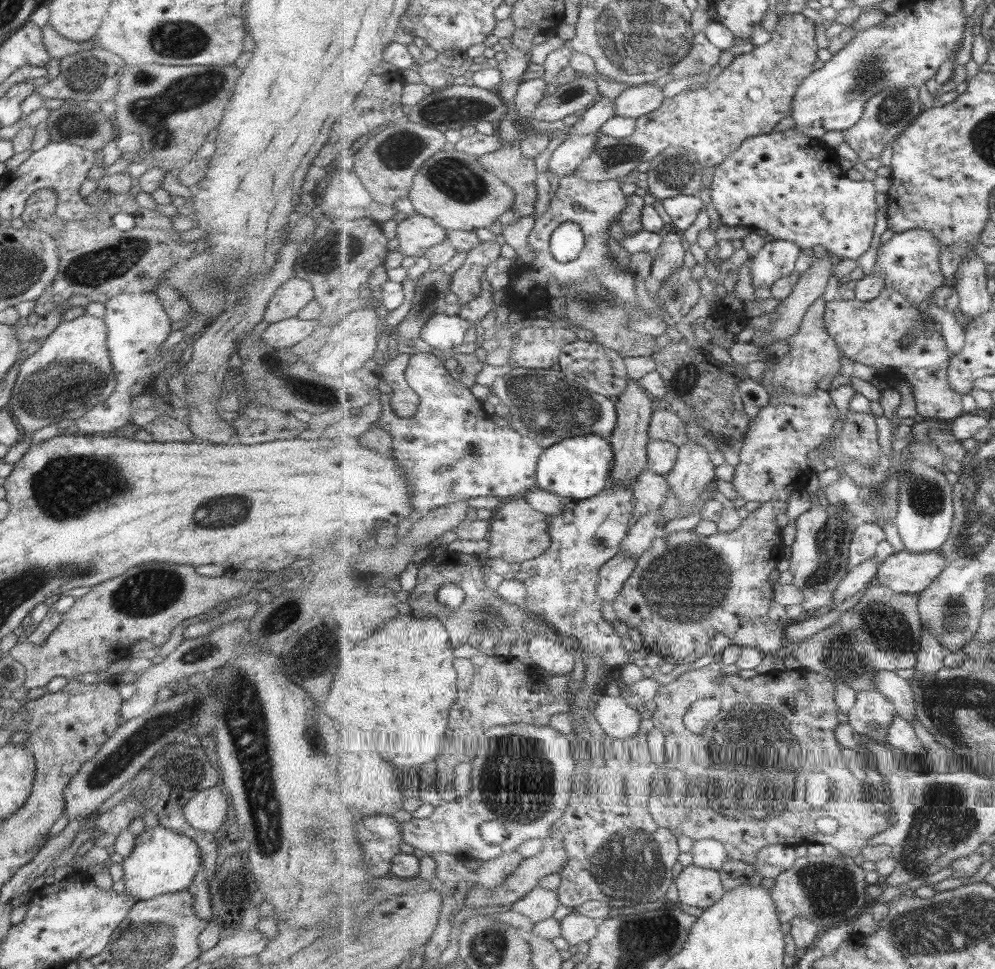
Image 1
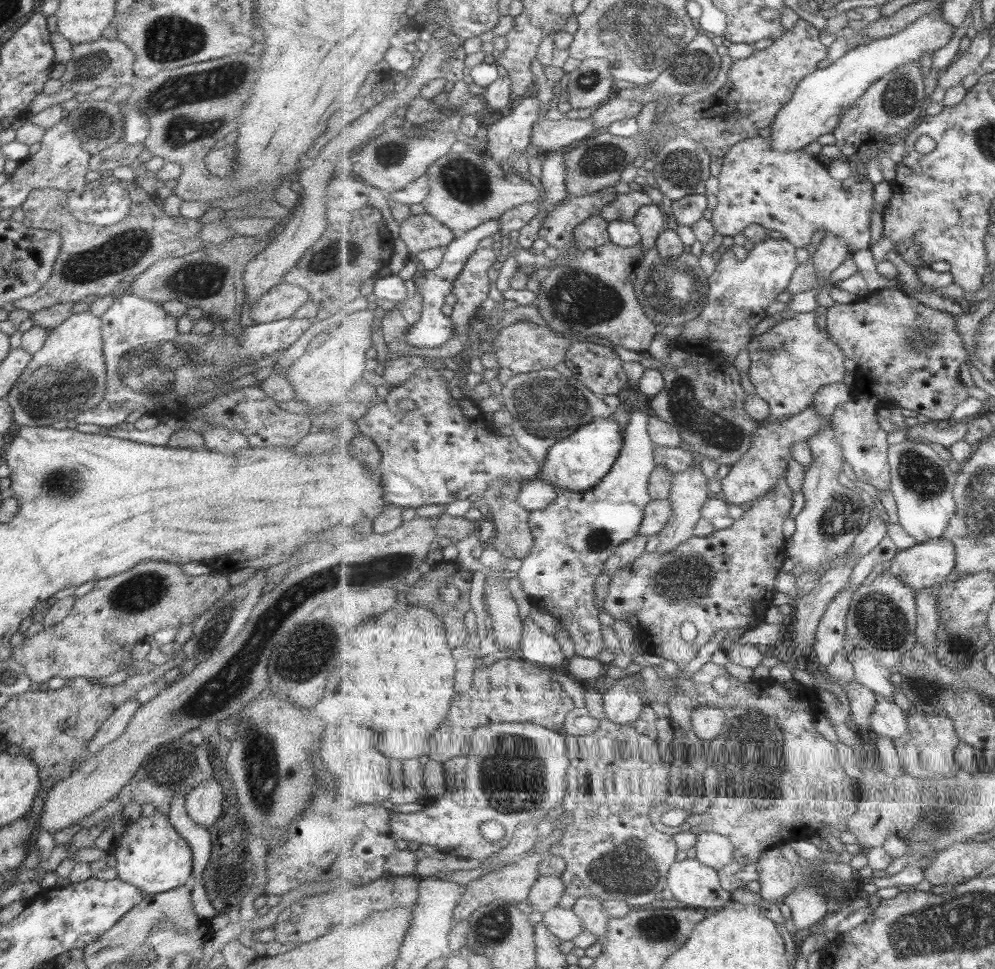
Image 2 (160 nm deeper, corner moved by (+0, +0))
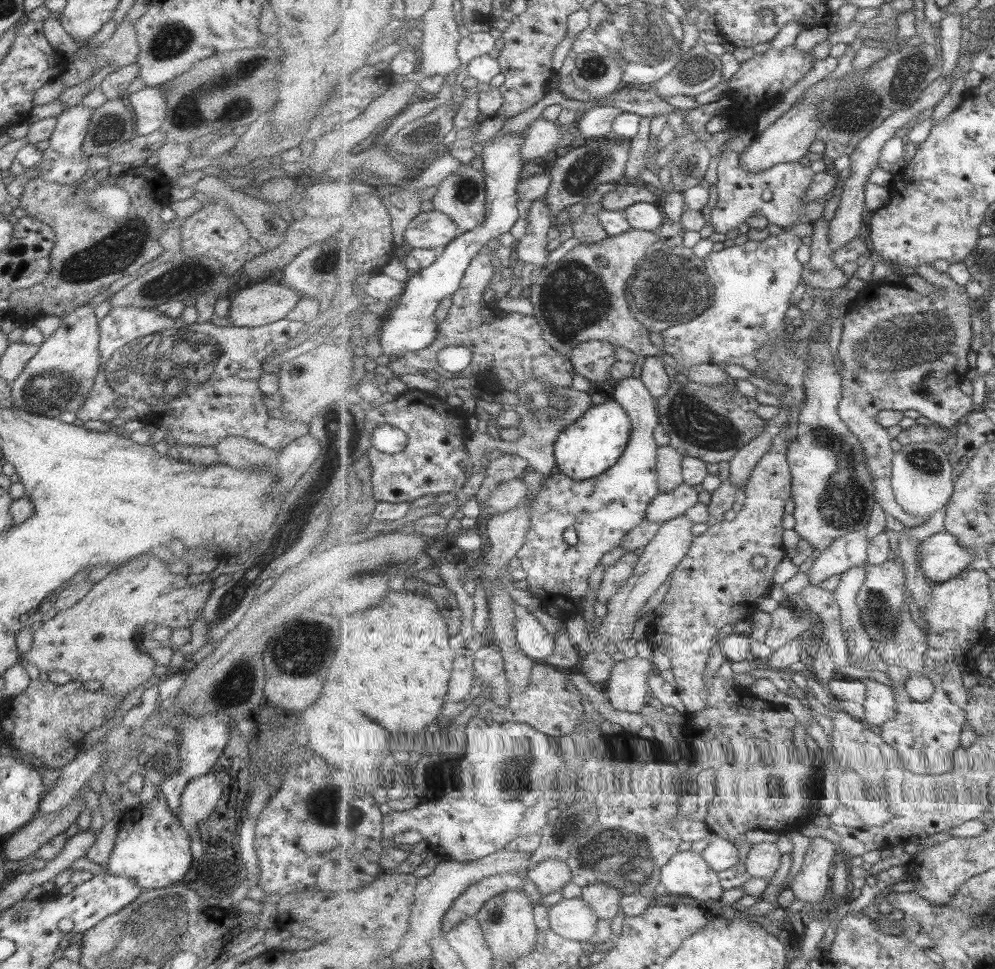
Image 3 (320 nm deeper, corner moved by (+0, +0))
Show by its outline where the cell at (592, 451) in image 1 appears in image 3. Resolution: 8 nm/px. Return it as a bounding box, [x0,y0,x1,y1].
[555,398,634,480]

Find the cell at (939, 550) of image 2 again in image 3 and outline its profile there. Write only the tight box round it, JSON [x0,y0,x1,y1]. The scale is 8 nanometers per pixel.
[920,530,976,581]

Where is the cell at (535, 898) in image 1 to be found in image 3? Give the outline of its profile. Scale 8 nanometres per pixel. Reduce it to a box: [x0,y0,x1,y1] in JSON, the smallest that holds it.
[528,858,572,895]

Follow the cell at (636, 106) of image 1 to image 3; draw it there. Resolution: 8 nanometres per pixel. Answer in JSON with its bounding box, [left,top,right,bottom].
[575,105,622,140]

